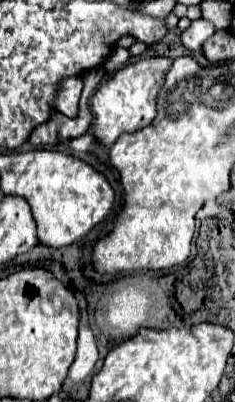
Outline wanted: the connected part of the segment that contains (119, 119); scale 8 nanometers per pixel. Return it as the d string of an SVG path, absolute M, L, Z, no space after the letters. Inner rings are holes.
M139 58L135 64L127 64L113 74L109 82L105 82L99 92L95 92L91 100L93 110L93 128L95 136L101 144L113 144L121 134L135 132L157 116L157 96L163 90L167 68L171 68L173 58Z

